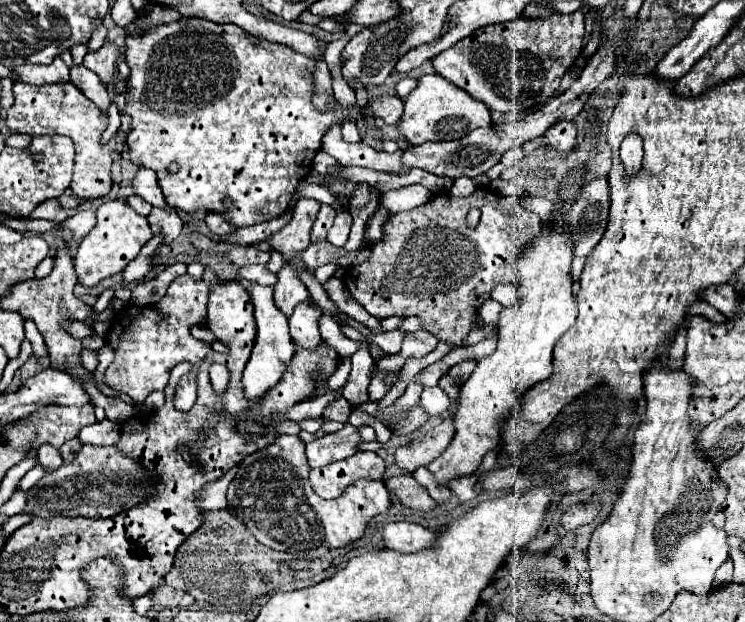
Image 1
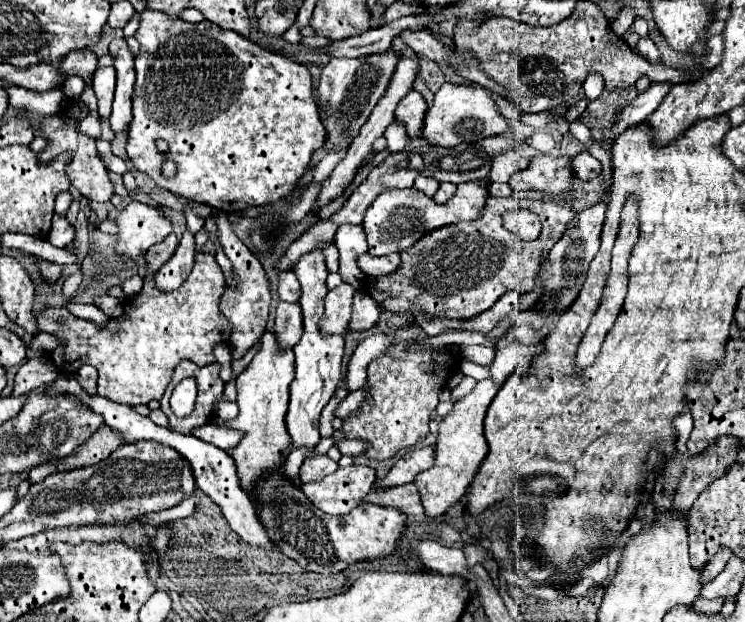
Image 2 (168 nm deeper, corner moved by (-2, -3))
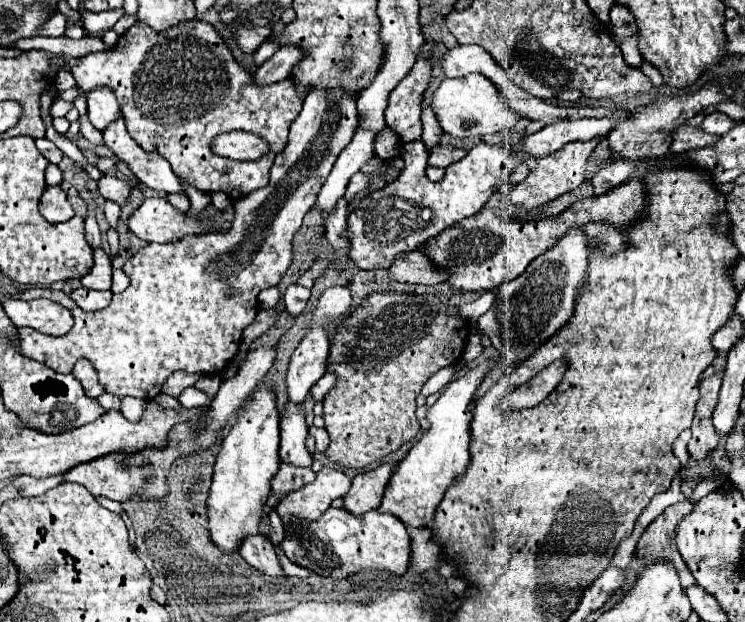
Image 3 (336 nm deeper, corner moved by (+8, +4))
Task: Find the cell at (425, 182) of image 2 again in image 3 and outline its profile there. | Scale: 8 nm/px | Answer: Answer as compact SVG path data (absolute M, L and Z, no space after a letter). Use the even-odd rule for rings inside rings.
M442 146L442 150L436 150L436 154L432 154L428 158L428 166L430 168L446 168L448 164L452 164L454 160L460 160L464 156L466 156L466 150L462 150L462 148Z

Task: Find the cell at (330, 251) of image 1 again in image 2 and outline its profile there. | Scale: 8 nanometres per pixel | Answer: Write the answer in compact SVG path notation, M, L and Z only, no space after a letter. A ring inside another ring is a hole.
M390 253L386 257L372 257L372 255L364 255L364 257L358 257L358 265L362 269L362 273L370 275L370 277L384 277L384 275L390 275L394 273L394 269L398 269L402 263L400 255L398 253Z

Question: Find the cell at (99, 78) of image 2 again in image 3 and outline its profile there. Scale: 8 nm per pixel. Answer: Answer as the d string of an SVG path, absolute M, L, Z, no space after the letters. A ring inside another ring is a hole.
M106 86L88 92L88 120L94 128L104 130L112 120L120 116L120 106L116 96Z

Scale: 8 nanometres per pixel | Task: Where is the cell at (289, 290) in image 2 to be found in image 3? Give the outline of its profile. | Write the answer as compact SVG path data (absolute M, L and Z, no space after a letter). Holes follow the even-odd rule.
M290 284L284 292L284 304L290 316L298 316L310 298L310 290L300 284Z

